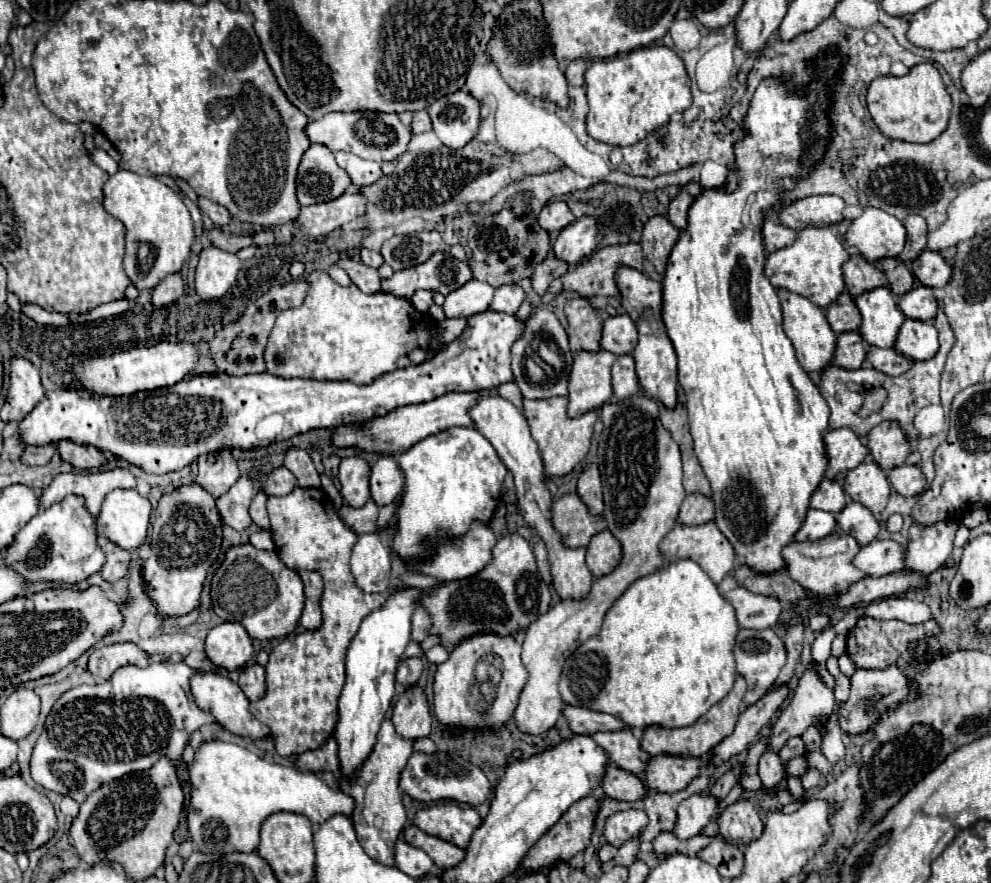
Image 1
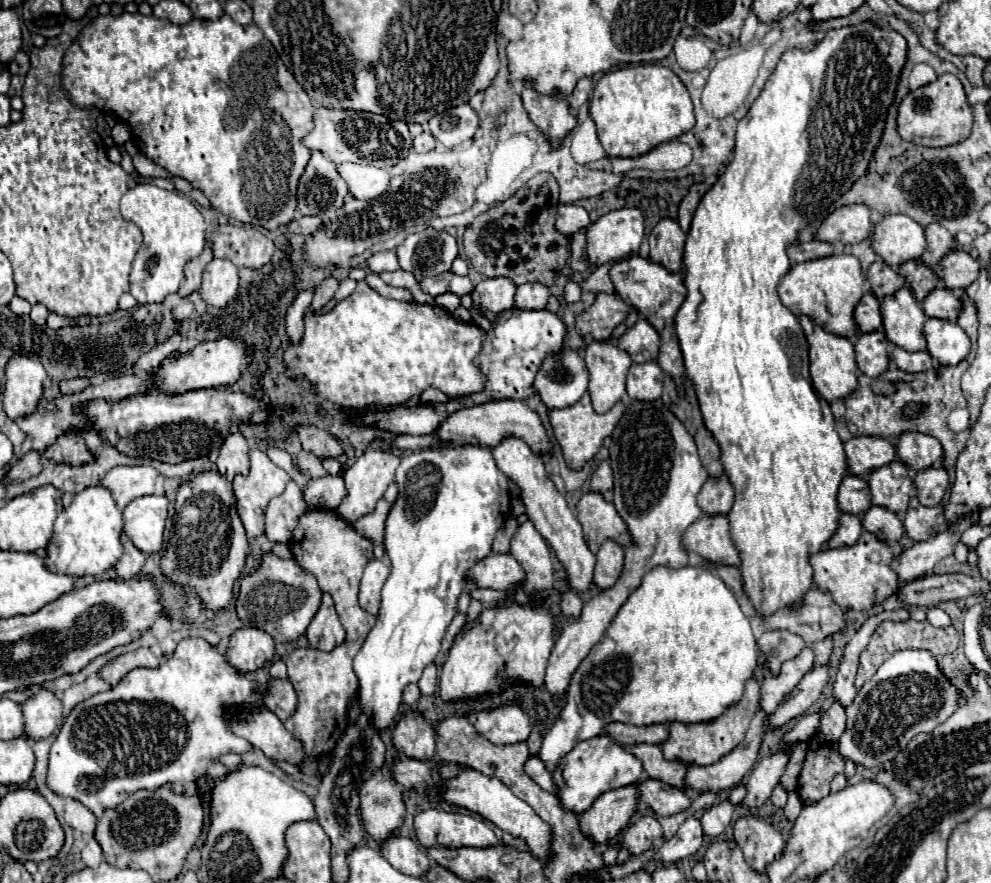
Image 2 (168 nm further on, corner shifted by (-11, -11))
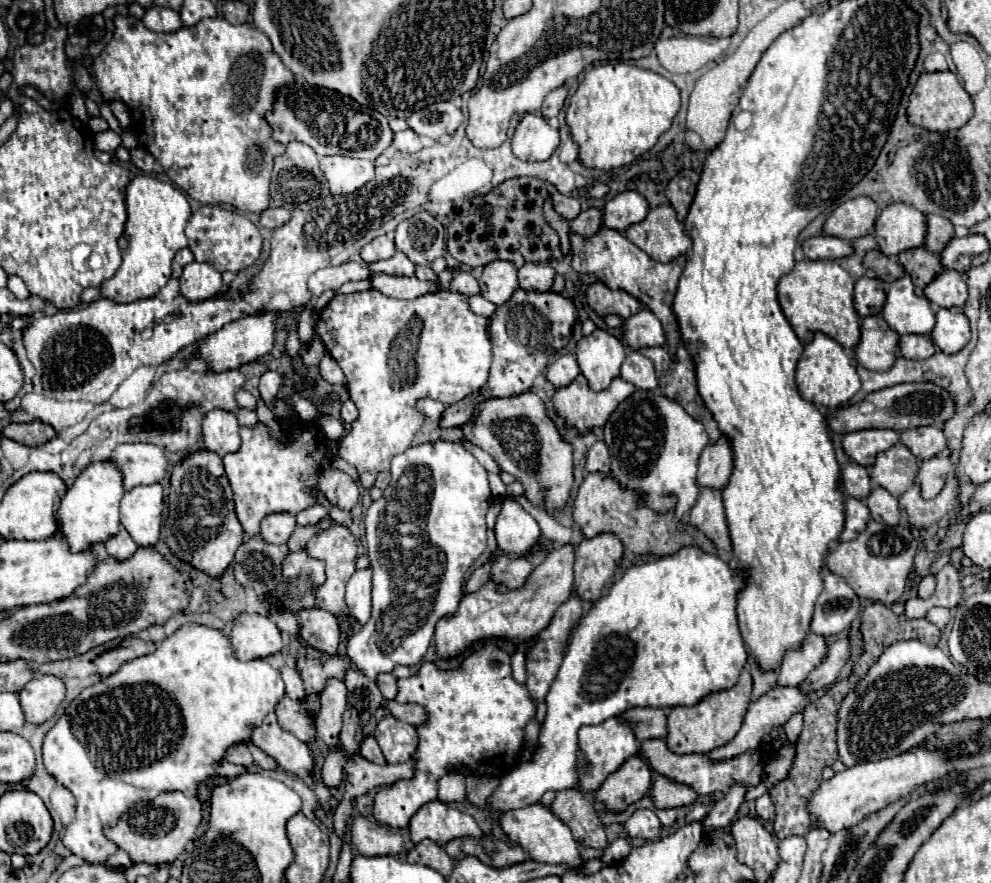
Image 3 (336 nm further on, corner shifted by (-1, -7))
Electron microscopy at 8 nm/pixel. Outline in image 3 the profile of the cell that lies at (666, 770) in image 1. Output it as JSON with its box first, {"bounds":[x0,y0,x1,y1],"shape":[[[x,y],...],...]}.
{"bounds":[708,686,808,760],"shape":[[[774,686],[764,696],[760,696],[754,702],[750,702],[748,712],[744,716],[744,722],[742,722],[742,728],[738,730],[738,734],[728,744],[724,744],[720,748],[714,748],[708,756],[714,756],[714,760],[722,760],[722,756],[738,756],[738,752],[748,752],[750,748],[758,748],[762,736],[766,736],[776,726],[782,726],[792,714],[804,710],[806,698],[808,696],[800,688],[780,688],[780,686]]]}

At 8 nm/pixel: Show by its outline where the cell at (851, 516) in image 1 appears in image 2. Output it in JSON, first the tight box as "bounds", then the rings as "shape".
{"bounds":[862,506,904,544],"shape":[[[872,506],[862,520],[864,520],[864,530],[876,534],[884,532],[884,540],[888,540],[888,544],[898,542],[904,534],[902,520],[884,506]]]}

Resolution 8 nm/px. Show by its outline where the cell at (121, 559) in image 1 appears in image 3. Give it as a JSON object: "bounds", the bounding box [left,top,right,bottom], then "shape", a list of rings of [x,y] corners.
{"bounds":[104,528,138,560],"shape":[[[120,528],[120,532],[114,538],[106,540],[104,546],[106,546],[108,554],[116,560],[128,560],[138,550],[136,542],[130,538],[130,534],[124,528]]]}

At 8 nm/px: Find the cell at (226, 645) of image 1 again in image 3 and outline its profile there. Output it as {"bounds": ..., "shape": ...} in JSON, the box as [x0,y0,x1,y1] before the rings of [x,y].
{"bounds":[228,614,282,660],"shape":[[[240,614],[232,622],[228,636],[238,660],[266,658],[282,648],[278,626],[262,614]]]}

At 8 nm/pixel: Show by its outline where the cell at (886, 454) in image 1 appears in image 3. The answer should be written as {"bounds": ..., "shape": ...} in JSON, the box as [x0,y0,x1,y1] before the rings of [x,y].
{"bounds":[900,426,946,460],"shape":[[[922,426],[922,428],[908,428],[900,434],[900,442],[918,458],[928,460],[942,450],[946,450],[946,438],[940,428]]]}

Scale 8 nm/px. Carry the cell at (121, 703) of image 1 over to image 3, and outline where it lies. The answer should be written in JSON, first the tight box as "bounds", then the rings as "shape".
{"bounds":[42,624,284,864],"shape":[[[184,624],[156,652],[130,660],[106,680],[84,688],[42,744],[46,772],[66,786],[78,802],[76,820],[68,824],[62,838],[64,846],[86,862],[104,864],[118,850],[114,842],[104,838],[104,826],[116,824],[120,814],[138,798],[144,798],[144,792],[150,792],[150,798],[172,790],[180,790],[184,796],[196,796],[198,784],[214,776],[214,764],[224,758],[224,752],[234,744],[248,742],[250,724],[260,724],[282,694],[284,682],[278,670],[264,660],[236,660],[228,636],[200,624]]]}

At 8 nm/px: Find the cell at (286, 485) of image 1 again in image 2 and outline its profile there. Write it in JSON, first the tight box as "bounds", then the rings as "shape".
{"bounds":[304,476,346,510],"shape":[[[324,476],[314,478],[304,490],[304,500],[310,508],[328,508],[336,510],[340,502],[346,498],[346,484],[342,476]]]}

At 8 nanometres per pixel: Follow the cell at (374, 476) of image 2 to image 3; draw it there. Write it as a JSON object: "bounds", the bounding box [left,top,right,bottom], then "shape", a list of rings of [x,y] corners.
{"bounds":[314,270,492,488],"shape":[[[444,270],[438,276],[440,290],[414,300],[396,300],[378,290],[336,294],[318,316],[314,334],[342,368],[350,398],[360,412],[338,454],[358,470],[362,488],[372,488],[378,472],[388,470],[390,460],[410,448],[424,420],[414,408],[418,398],[428,396],[450,406],[478,392],[488,380],[492,362],[488,318],[472,314],[466,296],[448,290],[454,274],[458,270]]]}

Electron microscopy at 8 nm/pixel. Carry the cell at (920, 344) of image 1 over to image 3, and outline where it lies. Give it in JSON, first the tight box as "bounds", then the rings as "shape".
{"bounds":[930,308,970,354],"shape":[[[940,308],[936,316],[938,316],[938,324],[930,334],[932,342],[940,348],[940,352],[946,352],[946,354],[960,352],[970,340],[968,318],[958,308],[952,308],[952,310]]]}

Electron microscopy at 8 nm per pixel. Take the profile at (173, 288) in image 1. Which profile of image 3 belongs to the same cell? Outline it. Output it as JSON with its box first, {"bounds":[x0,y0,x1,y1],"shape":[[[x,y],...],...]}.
{"bounds":[172,248,194,278],"shape":[[[184,248],[184,250],[180,250],[176,256],[174,256],[174,262],[172,262],[172,278],[180,278],[182,276],[182,268],[188,264],[188,262],[192,262],[194,260],[194,256],[192,256],[192,252],[188,250],[188,248]]]}

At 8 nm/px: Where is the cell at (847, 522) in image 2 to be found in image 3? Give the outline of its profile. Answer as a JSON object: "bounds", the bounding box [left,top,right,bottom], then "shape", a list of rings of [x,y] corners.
{"bounds":[840,498,870,542],"shape":[[[846,498],[844,504],[846,504],[846,510],[844,510],[846,520],[844,520],[844,530],[840,534],[840,542],[850,542],[866,528],[870,512],[868,512],[864,500]]]}

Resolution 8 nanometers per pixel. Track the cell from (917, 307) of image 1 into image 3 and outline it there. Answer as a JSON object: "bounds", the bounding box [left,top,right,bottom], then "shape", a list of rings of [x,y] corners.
{"bounds":[924,270,968,308],"shape":[[[942,270],[924,288],[924,296],[934,306],[940,306],[940,308],[962,308],[966,298],[968,298],[968,292],[966,292],[966,284],[958,272]]]}

